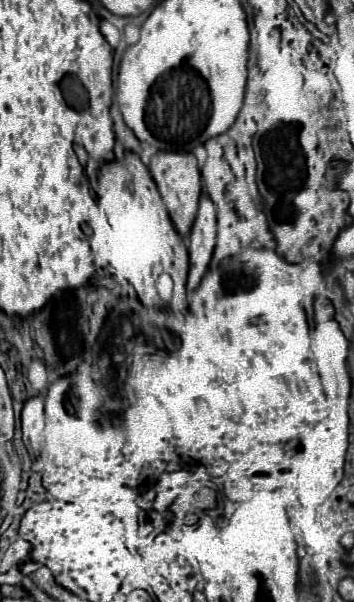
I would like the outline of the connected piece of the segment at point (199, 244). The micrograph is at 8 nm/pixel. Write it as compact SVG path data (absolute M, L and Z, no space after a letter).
M201 196L199 212L191 228L189 244L189 280L187 290L193 292L207 272L215 248L215 206L207 196Z

